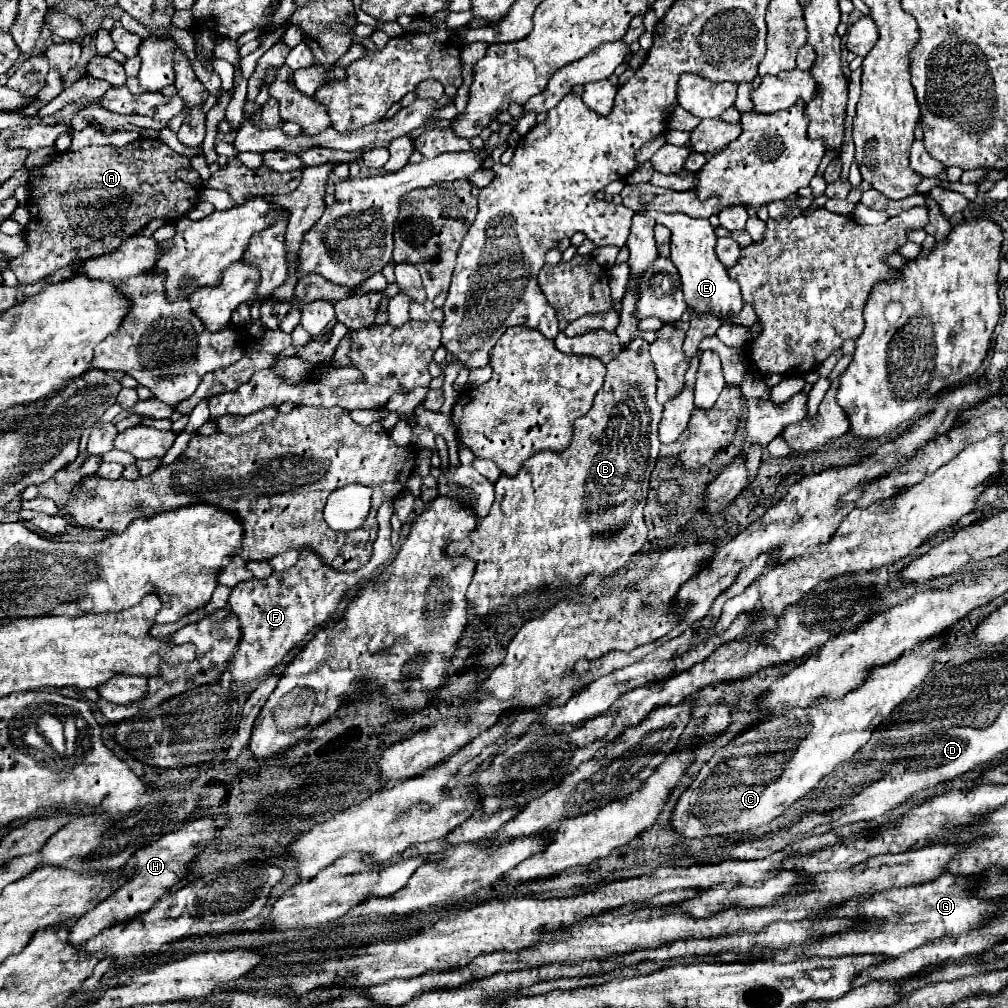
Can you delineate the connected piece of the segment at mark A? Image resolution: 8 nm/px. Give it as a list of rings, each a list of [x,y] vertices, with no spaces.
[[[138,138],[124,148],[92,146],[78,152],[58,152],[48,164],[34,168],[28,180],[30,222],[24,228],[28,250],[16,258],[6,258],[20,284],[38,282],[78,260],[102,256],[116,250],[124,240],[136,236],[154,218],[178,220],[198,202],[198,190],[176,178],[176,170],[188,166],[188,158],[172,152],[160,140]]]

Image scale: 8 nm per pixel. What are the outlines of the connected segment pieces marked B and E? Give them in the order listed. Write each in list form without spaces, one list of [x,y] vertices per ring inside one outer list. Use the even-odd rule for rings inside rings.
[[[636,338],[606,364],[604,386],[596,394],[590,412],[574,422],[570,444],[562,452],[534,452],[516,476],[502,474],[494,484],[496,500],[488,516],[478,522],[468,538],[448,546],[448,556],[468,556],[478,562],[466,592],[476,614],[488,616],[496,612],[518,596],[532,592],[534,584],[548,584],[550,590],[572,586],[584,596],[590,596],[606,576],[622,568],[634,554],[642,552],[648,536],[642,510],[650,490],[650,474],[660,456],[658,422],[662,416],[662,406],[656,402],[658,376],[648,346],[644,338]]]
[[[656,212],[655,222],[662,224],[672,232],[670,236],[670,250],[672,250],[672,262],[676,264],[680,278],[682,278],[682,290],[688,306],[692,306],[696,312],[712,312],[712,314],[738,314],[744,302],[740,300],[740,288],[736,280],[732,280],[722,266],[722,262],[716,258],[714,246],[716,246],[716,234],[714,228],[706,218],[690,218],[686,214],[666,214]]]

